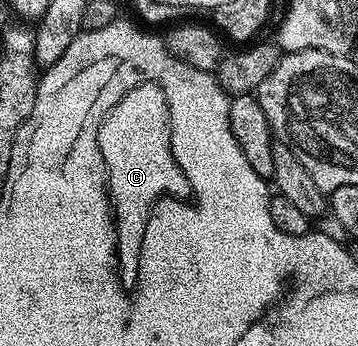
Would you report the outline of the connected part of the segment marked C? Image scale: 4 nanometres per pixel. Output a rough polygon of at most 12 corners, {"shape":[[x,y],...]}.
{"shape":[[140,84],[99,129],[119,274],[136,284],[153,208],[190,194],[165,101]]}

